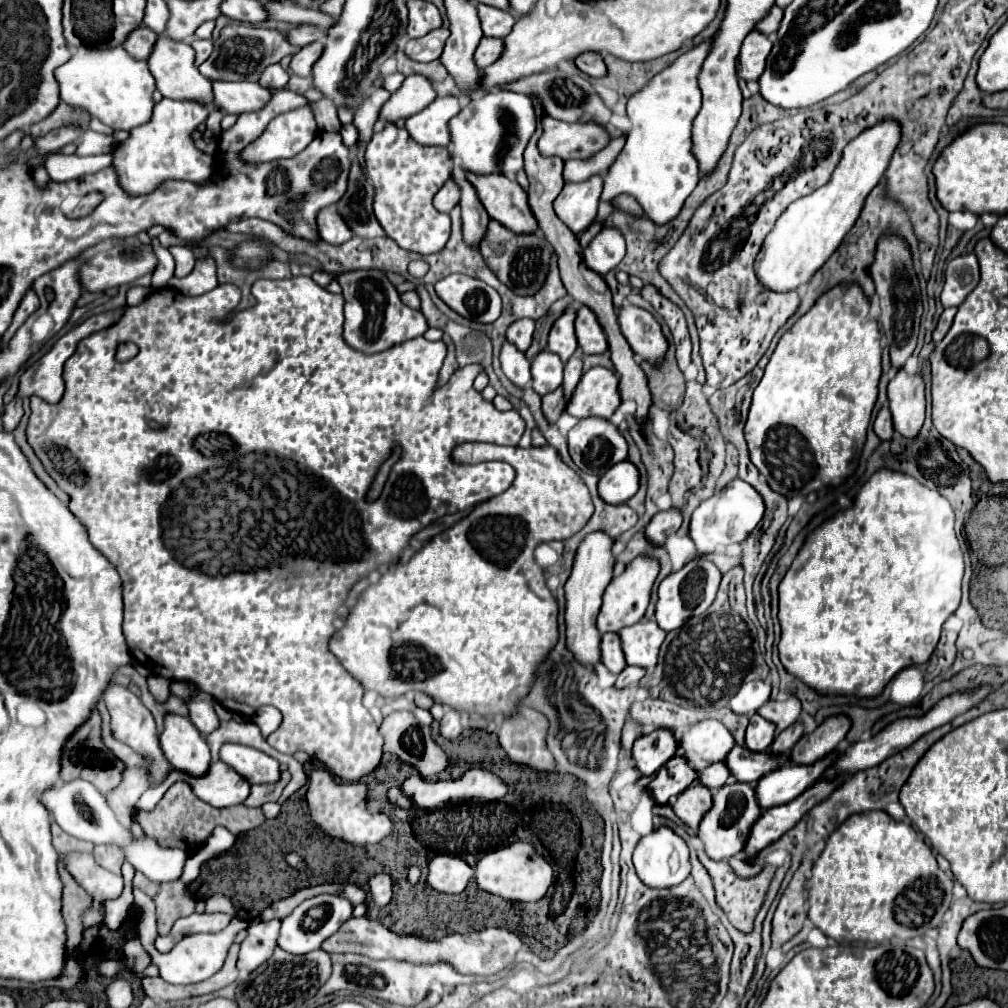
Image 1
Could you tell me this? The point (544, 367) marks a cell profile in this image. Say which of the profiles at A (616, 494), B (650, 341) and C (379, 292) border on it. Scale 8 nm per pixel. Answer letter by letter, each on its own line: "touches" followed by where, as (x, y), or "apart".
A: apart
B: apart
C: apart

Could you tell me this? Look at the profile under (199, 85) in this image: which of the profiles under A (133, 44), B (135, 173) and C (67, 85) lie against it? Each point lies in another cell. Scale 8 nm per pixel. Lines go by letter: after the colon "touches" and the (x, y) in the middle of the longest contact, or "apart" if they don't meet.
A: touches (152, 48)
B: touches (187, 100)
C: touches (152, 74)

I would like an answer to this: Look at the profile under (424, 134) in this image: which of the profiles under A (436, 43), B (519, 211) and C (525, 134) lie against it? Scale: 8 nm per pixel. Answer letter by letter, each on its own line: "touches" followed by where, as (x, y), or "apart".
A: apart
B: apart
C: touches (448, 127)

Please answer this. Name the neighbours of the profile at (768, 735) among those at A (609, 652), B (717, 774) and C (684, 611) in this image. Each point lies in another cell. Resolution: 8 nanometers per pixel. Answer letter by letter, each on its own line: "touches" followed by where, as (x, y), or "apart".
A: apart
B: apart
C: apart

